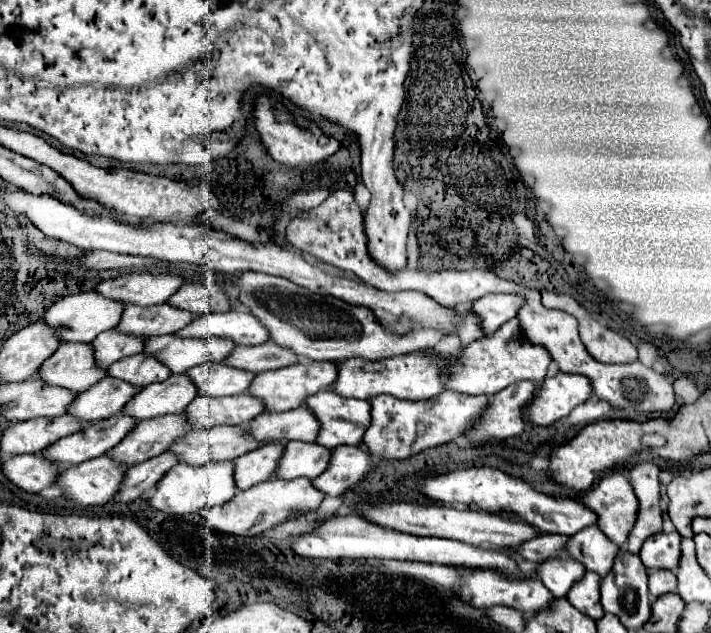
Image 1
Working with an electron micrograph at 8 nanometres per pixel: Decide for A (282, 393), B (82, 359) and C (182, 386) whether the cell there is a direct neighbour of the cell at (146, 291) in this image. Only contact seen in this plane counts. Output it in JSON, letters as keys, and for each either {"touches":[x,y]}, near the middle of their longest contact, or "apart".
{"A":"apart","B":"apart","C":"apart"}

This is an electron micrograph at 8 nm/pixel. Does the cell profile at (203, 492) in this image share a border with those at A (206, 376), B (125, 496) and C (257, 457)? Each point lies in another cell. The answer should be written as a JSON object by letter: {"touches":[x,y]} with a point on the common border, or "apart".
{"A":"apart","B":{"touches":[162,475]},"C":{"touches":[232,476]}}

